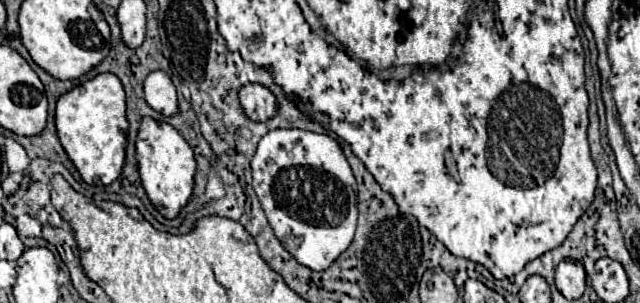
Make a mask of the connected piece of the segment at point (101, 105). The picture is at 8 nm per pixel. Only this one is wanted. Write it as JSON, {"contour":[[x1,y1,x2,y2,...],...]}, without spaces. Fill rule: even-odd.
{"contour":[[98,74,82,86,62,94,56,104,56,130,68,158,88,184,112,184,126,162,126,94,122,82,114,74]]}

